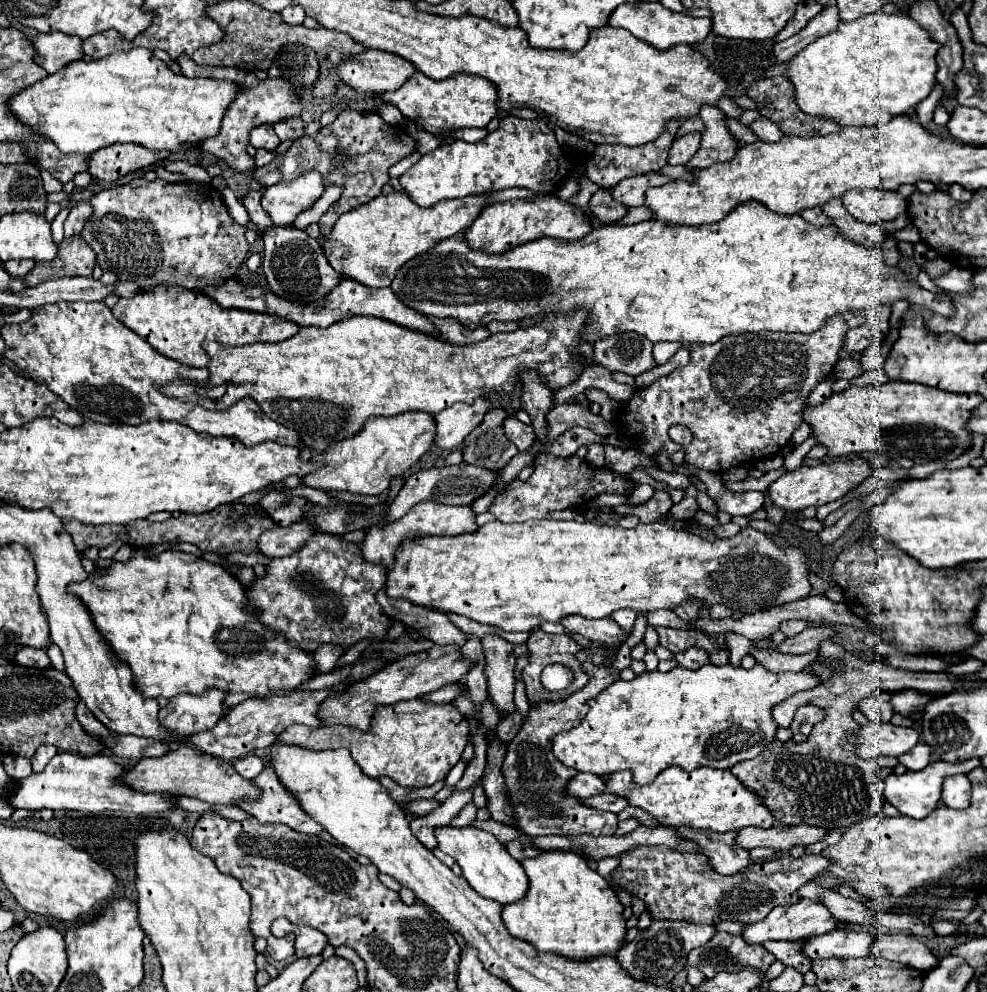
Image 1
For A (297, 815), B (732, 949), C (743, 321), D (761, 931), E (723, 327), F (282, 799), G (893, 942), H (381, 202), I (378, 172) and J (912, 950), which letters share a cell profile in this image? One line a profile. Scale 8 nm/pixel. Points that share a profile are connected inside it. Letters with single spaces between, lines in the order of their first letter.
A F
B
C E
D
G J
H
I

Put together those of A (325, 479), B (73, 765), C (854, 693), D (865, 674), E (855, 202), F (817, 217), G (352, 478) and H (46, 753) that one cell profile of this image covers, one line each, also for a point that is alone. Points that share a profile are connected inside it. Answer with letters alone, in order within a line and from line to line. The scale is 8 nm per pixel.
A G
B
C D
E
F
H

